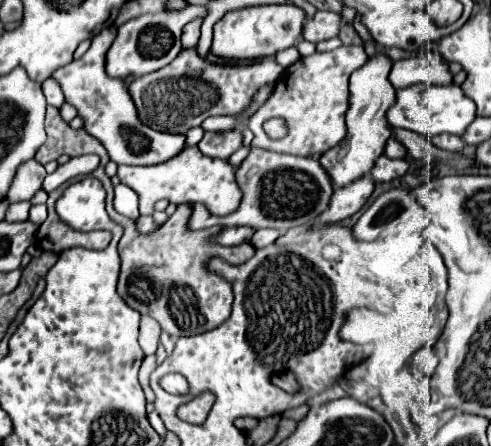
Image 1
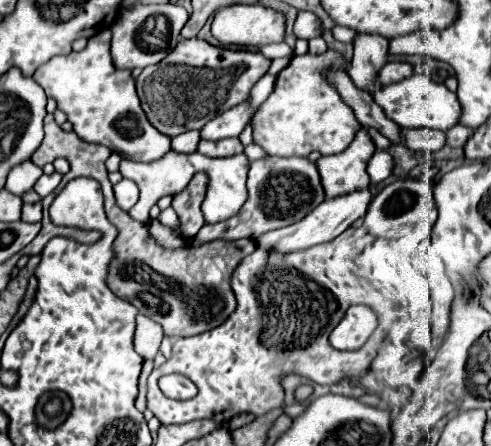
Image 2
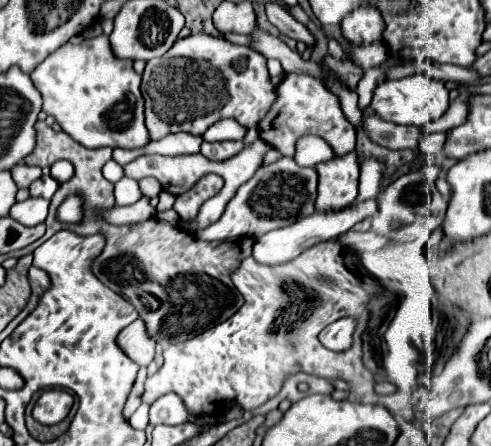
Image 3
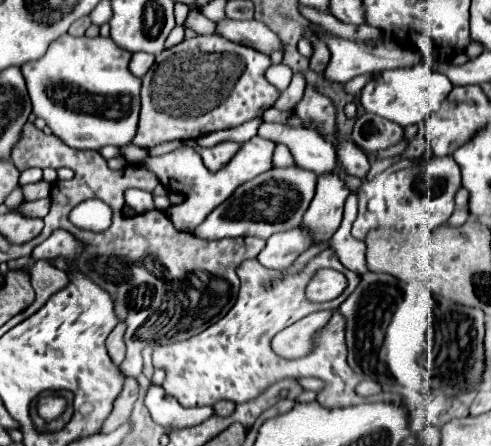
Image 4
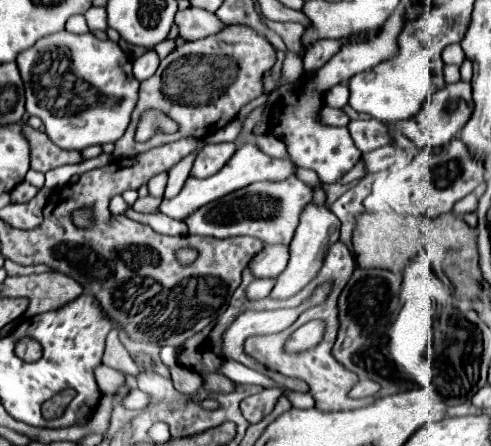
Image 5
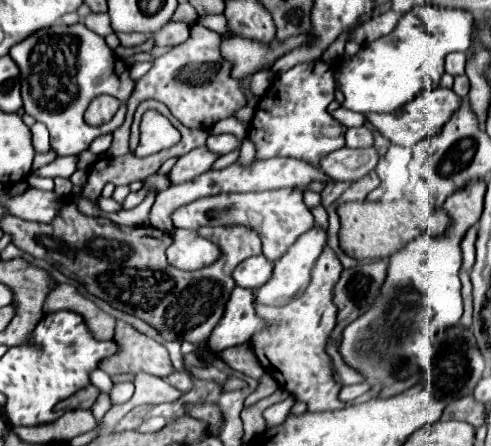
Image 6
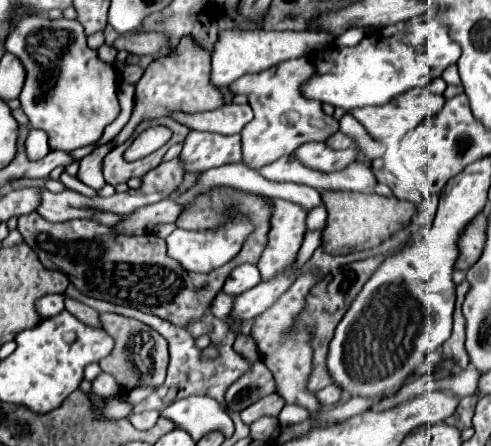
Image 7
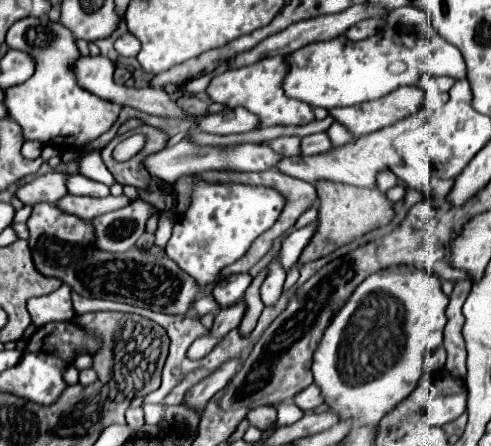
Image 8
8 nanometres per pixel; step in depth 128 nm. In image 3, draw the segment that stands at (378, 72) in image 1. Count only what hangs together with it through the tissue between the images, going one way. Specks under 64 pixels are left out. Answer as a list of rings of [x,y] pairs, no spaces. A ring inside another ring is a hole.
[[[364,4],[354,8],[350,14],[346,14],[340,22],[344,38],[356,44],[370,44],[376,40],[382,40],[384,32],[384,20],[376,6]],[[354,152],[318,164],[316,172],[318,172],[318,198],[316,198],[318,212],[344,210],[354,204],[360,176],[358,156]]]

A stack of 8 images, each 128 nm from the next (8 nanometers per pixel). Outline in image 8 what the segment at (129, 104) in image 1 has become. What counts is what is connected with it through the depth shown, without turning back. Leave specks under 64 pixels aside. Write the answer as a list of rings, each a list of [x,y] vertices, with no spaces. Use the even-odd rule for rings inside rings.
[[[22,18],[6,32],[6,44],[18,50],[40,50],[40,66],[24,84],[4,90],[4,106],[8,116],[22,128],[24,140],[38,140],[42,144],[58,144],[62,148],[80,148],[110,130],[120,114],[120,106],[102,100],[80,88],[72,76],[70,66],[80,56],[74,36],[60,22],[46,18]]]

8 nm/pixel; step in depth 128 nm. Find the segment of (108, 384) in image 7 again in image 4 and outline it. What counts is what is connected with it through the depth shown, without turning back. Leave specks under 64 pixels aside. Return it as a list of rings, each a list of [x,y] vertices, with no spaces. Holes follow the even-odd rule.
[[[150,384],[144,396],[144,406],[148,408],[152,418],[164,428],[182,428],[184,424],[200,424],[214,414],[210,406],[204,408],[182,408],[176,404],[174,396],[168,396],[160,386]]]

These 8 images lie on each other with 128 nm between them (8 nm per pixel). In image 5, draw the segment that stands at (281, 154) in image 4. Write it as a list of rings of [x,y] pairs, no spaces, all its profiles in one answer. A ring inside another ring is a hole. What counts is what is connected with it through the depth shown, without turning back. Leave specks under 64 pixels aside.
[[[262,134],[262,136],[256,136],[256,146],[264,152],[264,154],[268,154],[268,156],[274,156],[274,158],[288,158],[288,154],[284,152],[284,146],[276,140],[276,138],[272,138],[272,136],[268,136],[268,134]],[[296,168],[296,176],[298,176],[304,184],[308,184],[312,190],[316,190],[316,188],[320,186],[320,180],[318,180],[318,176],[316,176],[312,170],[302,170],[302,168]]]

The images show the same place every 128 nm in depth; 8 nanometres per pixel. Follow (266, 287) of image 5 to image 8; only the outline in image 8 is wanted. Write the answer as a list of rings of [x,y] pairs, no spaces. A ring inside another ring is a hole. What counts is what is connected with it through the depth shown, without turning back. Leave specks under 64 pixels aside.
[[[206,294],[206,296],[198,296],[198,298],[194,300],[192,310],[194,310],[196,314],[208,314],[208,312],[218,314],[218,312],[220,312],[220,306],[212,300],[212,296],[210,296],[210,294]]]

